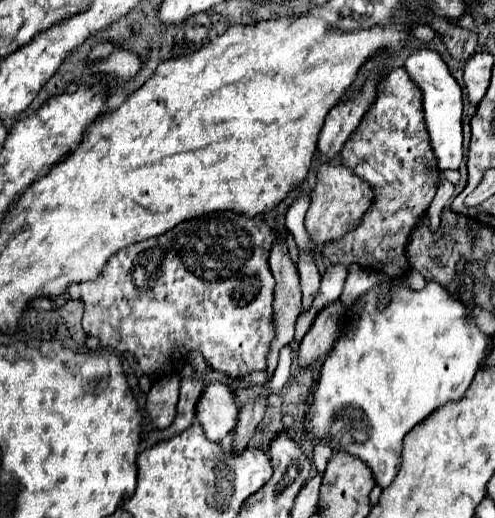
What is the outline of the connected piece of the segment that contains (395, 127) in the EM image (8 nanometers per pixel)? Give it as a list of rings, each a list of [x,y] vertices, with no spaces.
[[[395,69],[381,81],[379,99],[369,107],[339,157],[345,167],[369,183],[375,199],[355,231],[325,243],[323,257],[345,267],[357,263],[387,277],[405,275],[409,271],[405,257],[409,235],[435,197],[439,181],[439,167],[423,117],[423,95],[405,69]]]

